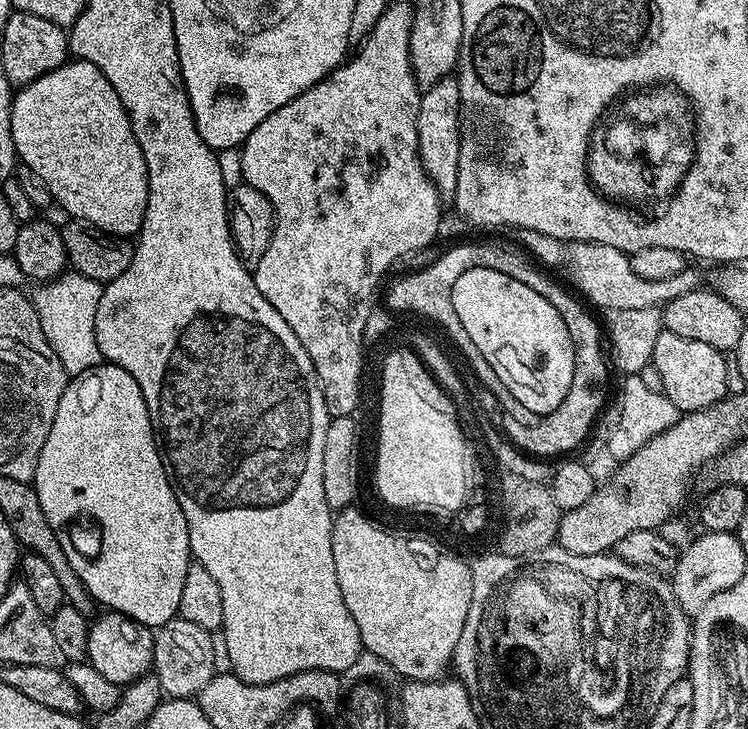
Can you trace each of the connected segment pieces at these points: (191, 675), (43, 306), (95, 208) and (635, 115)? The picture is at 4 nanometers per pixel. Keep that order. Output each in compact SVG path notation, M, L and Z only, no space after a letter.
M179 618L166 622L154 632L152 667L165 697L178 700L199 697L200 691L217 675L210 634L202 626L194 626L194 622Z
M71 270L39 285L36 293L31 293L32 305L40 319L48 344L58 354L58 362L67 370L69 377L75 378L102 362L96 341L96 315L98 302L104 289L94 278L86 278Z
M72 58L64 63L61 68L50 70L50 74L42 74L42 78L23 85L12 97L10 134L14 138L19 163L30 166L30 170L34 170L34 174L38 174L38 178L42 178L42 182L46 182L53 201L57 205L61 204L69 212L67 215L71 219L85 220L87 224L92 224L95 228L101 228L109 236L132 238L139 233L148 205L148 167L146 166L146 158L142 154L142 146L138 142L138 138L134 138L132 123L128 117L128 111L122 106L122 98L118 98L114 86L110 86L110 82L106 82L106 74L102 74L102 70L98 70L98 66L94 66L89 60Z
M652 86L625 95L597 123L588 145L588 179L601 196L624 206L644 206L640 204L648 204L651 200L664 202L680 187L695 153L696 117L688 97L671 86Z

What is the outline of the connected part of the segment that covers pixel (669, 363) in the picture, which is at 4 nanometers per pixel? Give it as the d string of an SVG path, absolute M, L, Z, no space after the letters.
M662 331L658 334L658 342L654 342L651 367L656 368L662 377L660 391L674 402L681 413L697 412L706 406L714 406L714 402L729 395L730 364L724 360L727 360L725 353L714 346L706 346L706 342L694 342L690 338Z

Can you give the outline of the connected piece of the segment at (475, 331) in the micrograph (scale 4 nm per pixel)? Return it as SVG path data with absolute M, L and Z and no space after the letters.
M476 268L466 271L454 284L453 304L463 329L470 334L471 341L481 350L486 362L490 362L492 372L498 374L500 387L505 393L509 392L528 412L547 414L558 407L566 398L574 377L574 345L566 330L566 322L544 296L502 272Z

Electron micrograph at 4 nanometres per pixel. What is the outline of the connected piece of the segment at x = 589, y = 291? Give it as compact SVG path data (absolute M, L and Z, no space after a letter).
M573 240L566 248L566 264L567 267L572 267L572 276L580 287L579 295L589 305L597 304L600 308L609 308L609 313L612 314L622 310L660 308L674 298L678 298L678 294L686 294L701 287L702 280L692 266L685 266L682 274L677 274L666 282L649 282L647 278L638 278L638 274L634 274L634 268L630 266L628 258L629 253L614 250L614 246L606 246L598 242Z

